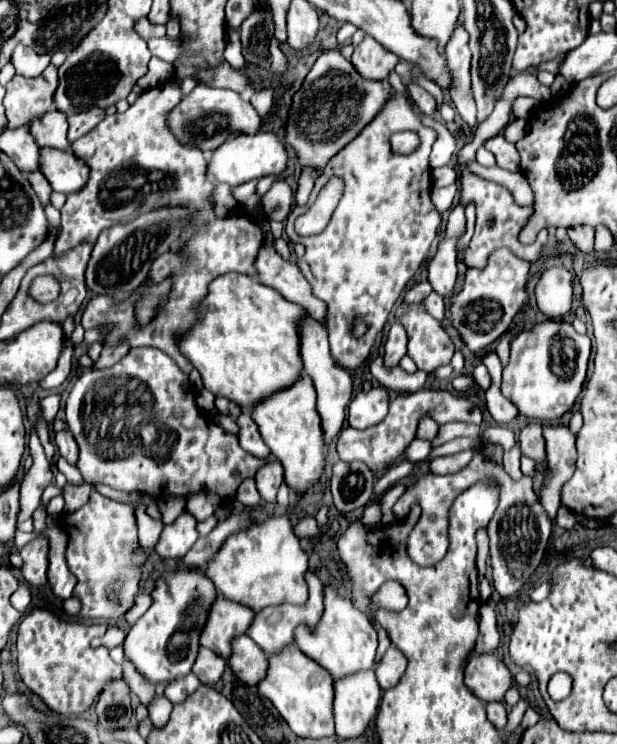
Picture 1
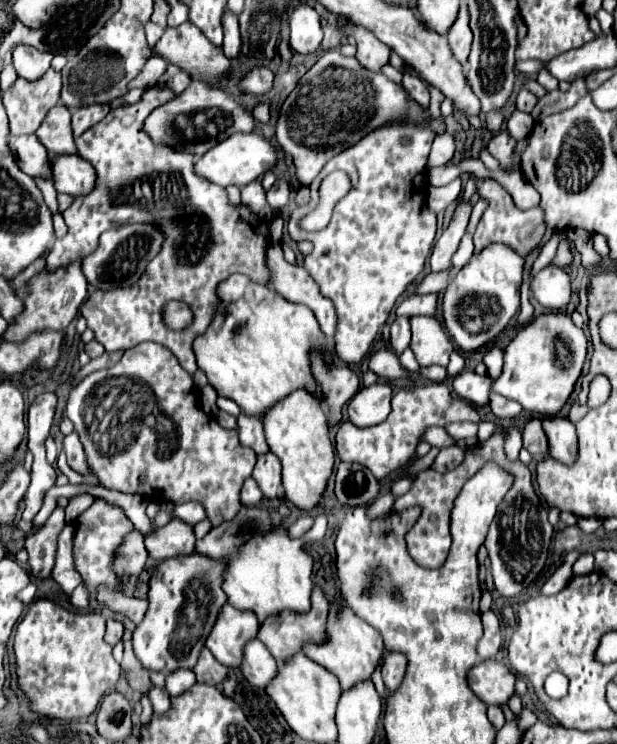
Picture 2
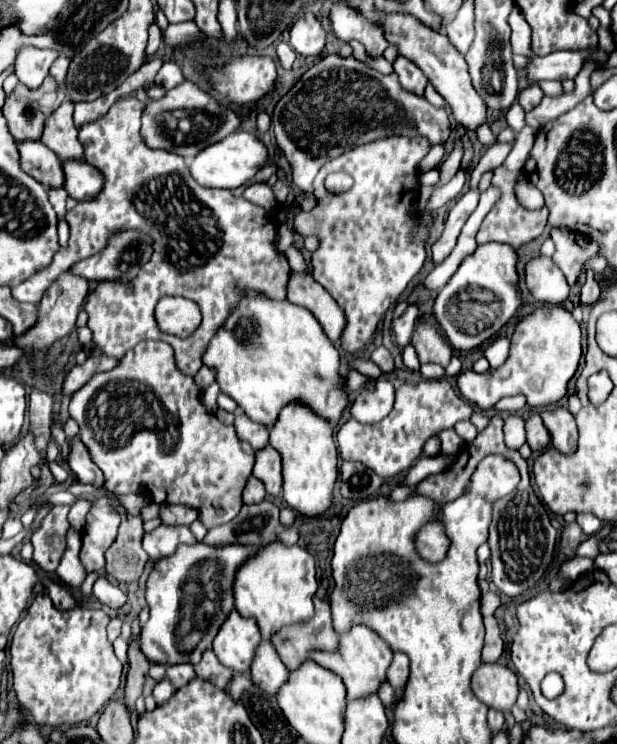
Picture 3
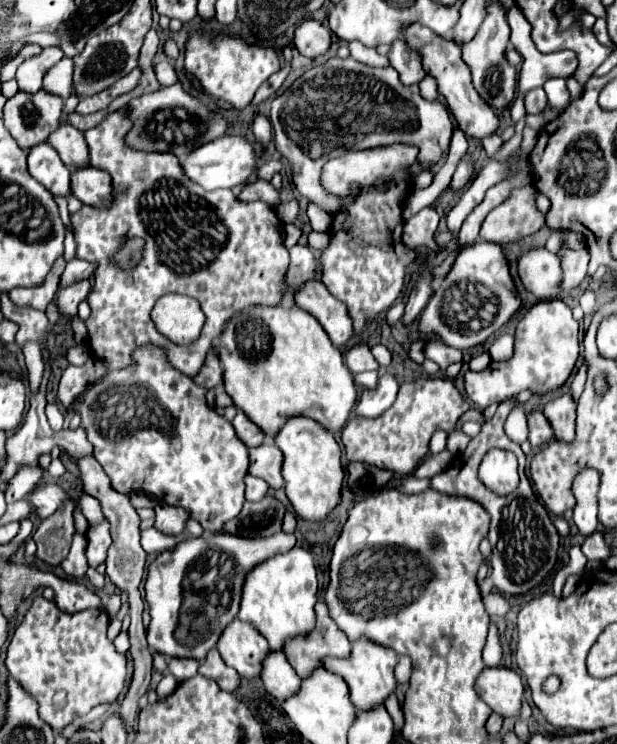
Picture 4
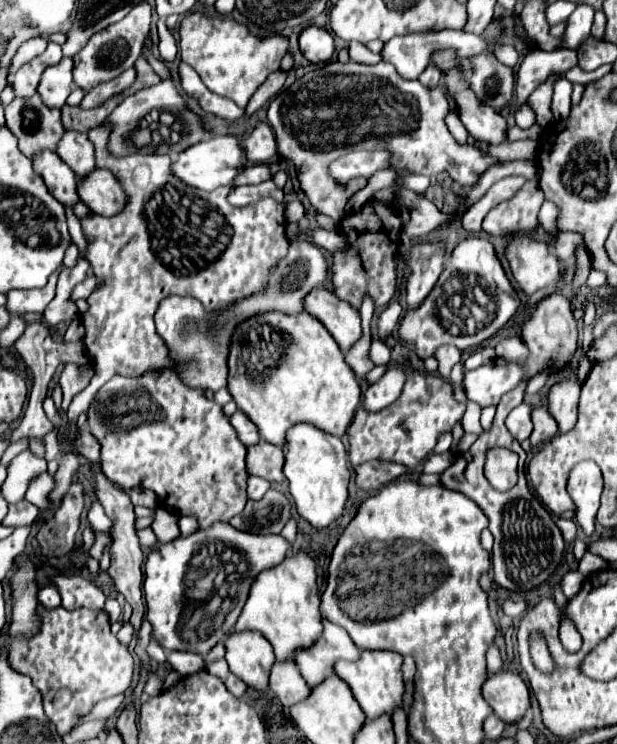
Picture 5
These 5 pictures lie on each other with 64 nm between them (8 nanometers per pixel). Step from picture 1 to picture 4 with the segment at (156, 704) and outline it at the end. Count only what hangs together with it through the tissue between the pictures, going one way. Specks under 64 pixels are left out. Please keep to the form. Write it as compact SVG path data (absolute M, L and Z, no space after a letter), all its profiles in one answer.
M164 674L164 678L160 680L160 684L156 686L156 694L158 694L158 698L162 700L162 698L166 698L166 696L170 696L172 692L174 692L174 688L176 688L176 680L170 676L170 674Z

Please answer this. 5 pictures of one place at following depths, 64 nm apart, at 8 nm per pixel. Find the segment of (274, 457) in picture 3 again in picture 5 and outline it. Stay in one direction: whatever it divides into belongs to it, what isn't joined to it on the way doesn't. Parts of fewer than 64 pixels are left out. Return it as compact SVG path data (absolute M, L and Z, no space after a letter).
M260 440L256 446L248 448L246 454L248 472L260 478L266 478L268 482L284 482L282 466L284 466L284 450L276 444L268 444L266 440Z

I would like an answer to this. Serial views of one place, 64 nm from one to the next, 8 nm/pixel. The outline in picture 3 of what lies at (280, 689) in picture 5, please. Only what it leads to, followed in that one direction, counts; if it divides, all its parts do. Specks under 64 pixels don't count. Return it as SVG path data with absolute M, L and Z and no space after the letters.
M262 640L256 648L250 666L250 676L256 686L270 694L274 694L280 688L280 684L284 684L284 680L288 678L288 668L284 668L270 642Z

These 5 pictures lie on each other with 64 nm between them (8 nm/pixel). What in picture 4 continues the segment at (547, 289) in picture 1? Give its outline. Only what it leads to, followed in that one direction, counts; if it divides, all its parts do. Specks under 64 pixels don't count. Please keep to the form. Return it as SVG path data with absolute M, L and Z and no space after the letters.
M544 248L526 252L518 262L518 274L528 292L538 300L556 300L562 294L560 258Z

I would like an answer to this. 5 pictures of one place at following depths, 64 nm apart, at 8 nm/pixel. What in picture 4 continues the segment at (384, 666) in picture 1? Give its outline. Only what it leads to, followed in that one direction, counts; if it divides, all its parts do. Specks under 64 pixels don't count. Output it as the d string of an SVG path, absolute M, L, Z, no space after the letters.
M400 656L400 658L398 658L398 664L396 664L396 668L394 668L394 678L396 678L396 682L398 682L398 684L408 684L410 674L412 674L410 658L408 658L408 656Z

